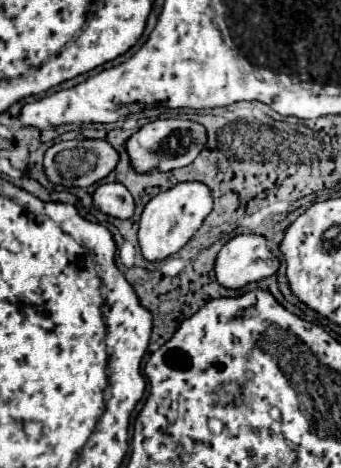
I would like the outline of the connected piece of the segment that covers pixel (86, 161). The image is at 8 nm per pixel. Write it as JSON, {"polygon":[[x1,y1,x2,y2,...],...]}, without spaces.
{"polygon":[[68,140,50,146,44,154,44,174,52,184,60,184,64,188,72,186,92,186,108,176,118,162,118,152,104,140]]}

